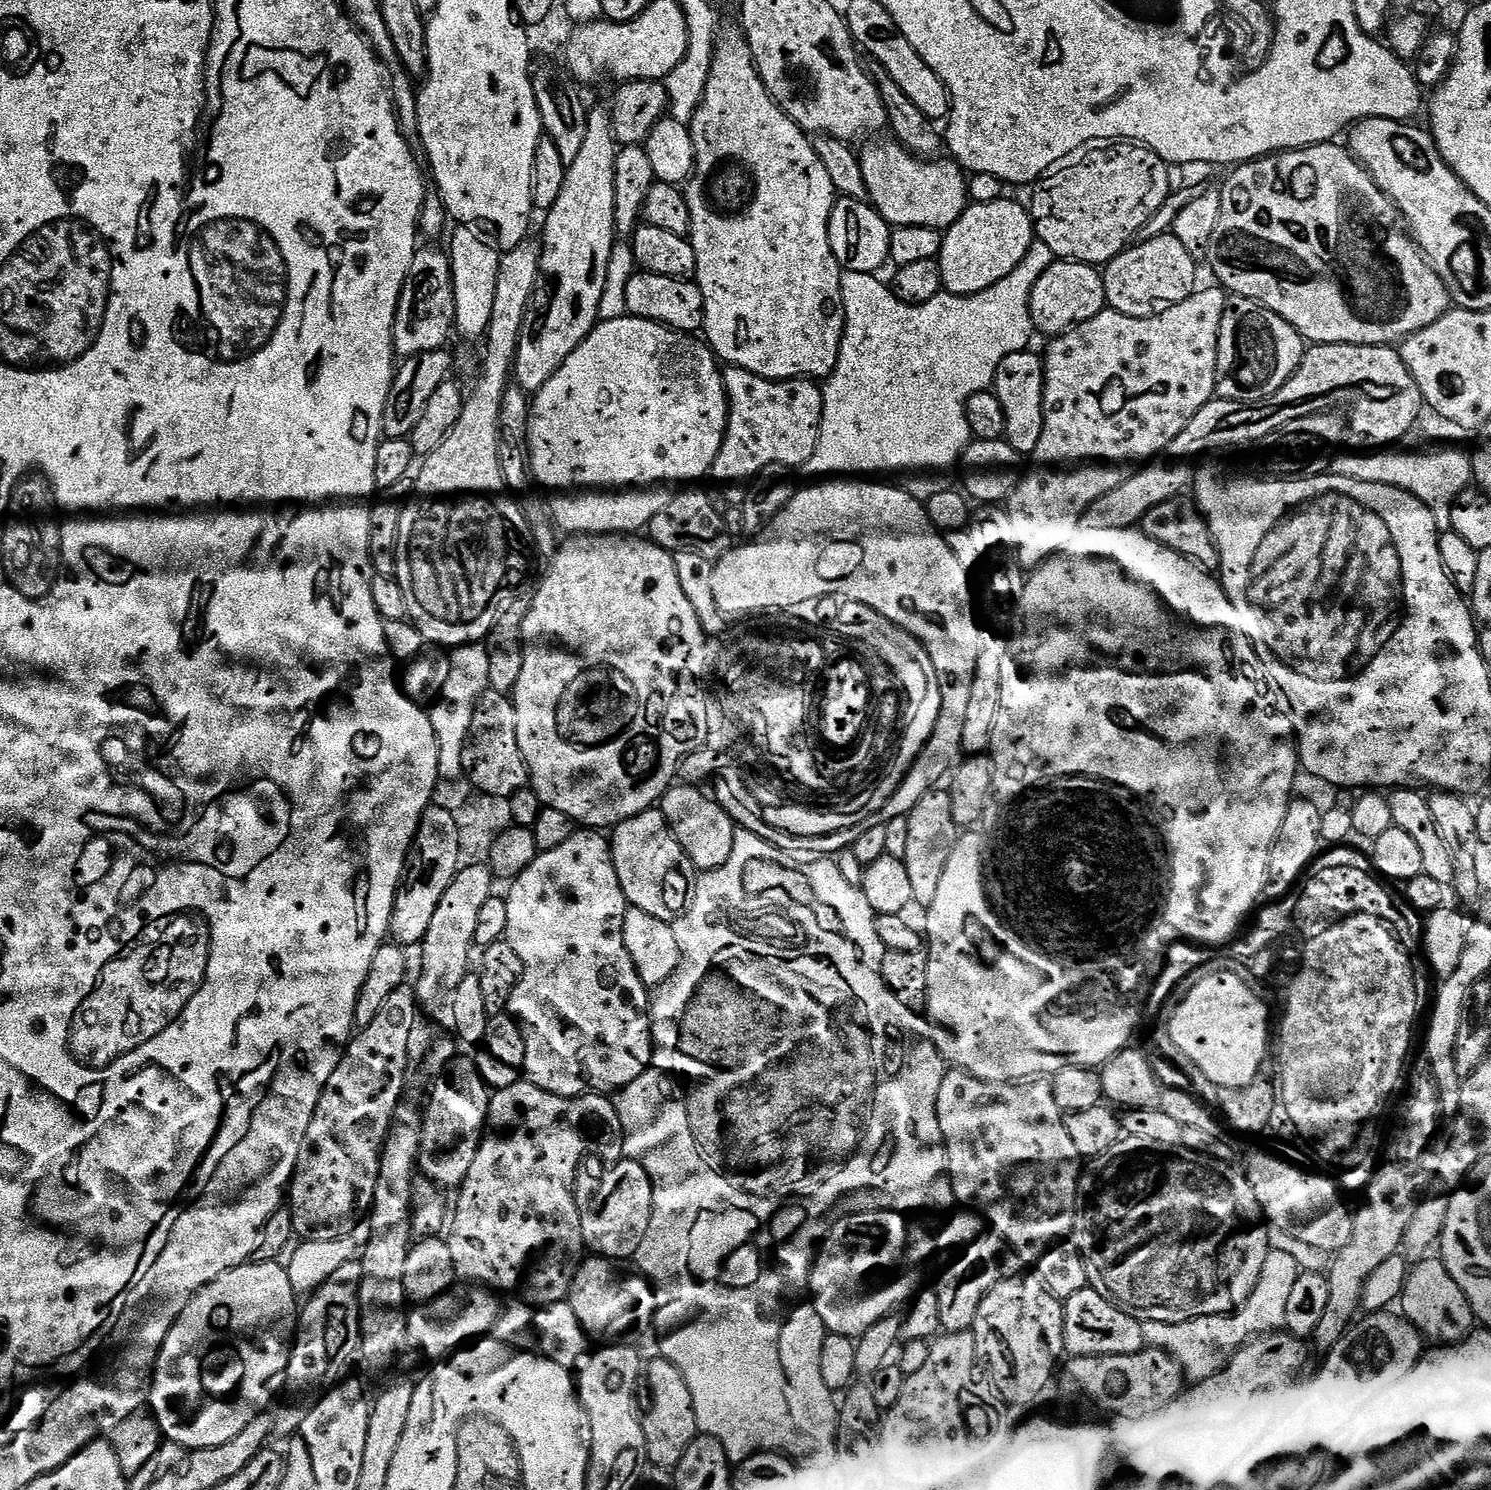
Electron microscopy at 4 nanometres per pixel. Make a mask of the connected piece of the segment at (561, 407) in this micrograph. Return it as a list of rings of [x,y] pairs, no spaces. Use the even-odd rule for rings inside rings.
[[[623,316],[622,318],[614,318],[613,320],[600,320],[596,327],[592,329],[592,333],[584,339],[581,344],[576,347],[574,354],[570,354],[570,358],[566,358],[566,362],[562,362],[562,366],[555,372],[544,386],[534,393],[534,399],[530,404],[530,412],[533,417],[540,419],[540,469],[534,472],[534,480],[541,484],[544,488],[553,488],[556,492],[565,492],[568,496],[556,496],[550,500],[551,519],[554,521],[555,527],[564,534],[636,534],[641,530],[647,529],[652,516],[656,513],[656,509],[661,507],[662,495],[656,487],[659,484],[680,484],[676,486],[684,486],[689,482],[700,482],[703,476],[707,477],[712,471],[712,463],[714,458],[718,458],[718,450],[724,441],[724,431],[728,425],[728,392],[724,388],[724,374],[721,365],[718,363],[718,357],[707,343],[696,341],[695,335],[687,332],[677,332],[674,328],[666,328],[663,324],[647,320],[646,318],[638,318],[637,316]]]

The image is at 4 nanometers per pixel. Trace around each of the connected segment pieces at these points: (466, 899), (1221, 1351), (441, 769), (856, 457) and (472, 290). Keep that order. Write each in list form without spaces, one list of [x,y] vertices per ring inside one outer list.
[[[487,863],[469,866],[457,872],[454,882],[450,882],[450,890],[442,894],[442,902],[438,902],[438,910],[434,910],[430,930],[426,930],[424,943],[418,948],[420,977],[414,980],[414,987],[421,1009],[432,1008],[439,1000],[447,1001],[458,982],[469,975],[468,955],[474,952],[474,930],[478,927],[478,913],[494,895],[492,884],[494,885],[494,877]]]
[[[1271,1250],[1250,1298],[1241,1308],[1229,1312],[1227,1316],[1199,1316],[1177,1324],[1144,1320],[1144,1343],[1153,1348],[1161,1348],[1176,1359],[1189,1381],[1210,1378],[1249,1340],[1263,1336],[1266,1332],[1278,1332],[1284,1328],[1286,1305],[1300,1273],[1298,1262],[1294,1262],[1291,1254],[1285,1254],[1282,1250]]]
[[[483,643],[463,644],[450,652],[450,678],[442,686],[442,694],[431,705],[430,715],[434,734],[438,738],[438,774],[440,781],[434,786],[432,804],[442,806],[442,810],[457,813],[466,806],[474,789],[468,777],[464,775],[462,750],[470,734],[470,722],[474,722],[474,710],[485,692],[489,691],[490,654]]]
[[[1033,242],[1026,258],[1009,276],[999,280],[994,286],[990,286],[981,292],[975,292],[972,296],[950,296],[941,294],[930,298],[921,304],[907,304],[902,302],[892,291],[887,283],[879,279],[879,275],[871,272],[845,271],[840,277],[842,286],[842,298],[844,299],[844,333],[838,350],[838,360],[832,373],[822,384],[824,393],[824,409],[822,410],[822,422],[818,434],[818,446],[814,446],[814,452],[802,465],[802,472],[812,476],[808,478],[844,478],[849,474],[876,474],[872,472],[944,472],[961,463],[964,450],[973,439],[970,430],[970,422],[966,418],[966,406],[964,403],[976,392],[987,392],[993,387],[998,370],[998,362],[1006,358],[1011,352],[1023,352],[1034,337],[1032,327],[1032,315],[1030,314],[1030,294],[1034,282],[1047,268],[1052,265],[1054,257],[1050,246],[1039,242]]]
[[[460,226],[452,236],[452,245],[447,245],[446,251],[452,262],[452,292],[456,303],[456,318],[454,328],[457,333],[461,332],[468,340],[479,341],[487,336],[490,326],[490,314],[494,314],[494,290],[498,286],[498,266],[500,265],[501,253],[492,245],[482,239],[479,231],[468,226]]]

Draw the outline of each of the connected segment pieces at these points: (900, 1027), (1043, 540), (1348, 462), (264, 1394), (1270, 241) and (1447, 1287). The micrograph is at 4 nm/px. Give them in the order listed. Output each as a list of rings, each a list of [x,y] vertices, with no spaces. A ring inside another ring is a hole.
[[[737,827],[734,834],[734,850],[726,866],[716,868],[712,872],[700,872],[696,878],[696,886],[692,903],[684,911],[683,916],[676,917],[672,924],[674,938],[678,938],[678,950],[680,951],[680,965],[678,970],[660,987],[655,989],[650,996],[650,1015],[652,1017],[652,1062],[646,1071],[634,1082],[627,1084],[625,1088],[619,1089],[614,1103],[618,1110],[618,1118],[622,1122],[624,1131],[624,1156],[629,1160],[638,1162],[642,1170],[652,1180],[652,1217],[650,1226],[646,1226],[646,1238],[642,1238],[642,1246],[638,1246],[634,1257],[635,1267],[639,1275],[643,1276],[652,1285],[652,1291],[656,1293],[656,1336],[660,1339],[659,1355],[670,1361],[686,1378],[686,1386],[690,1386],[690,1398],[694,1398],[694,1414],[696,1415],[696,1427],[701,1433],[715,1437],[716,1441],[726,1450],[729,1461],[733,1465],[740,1464],[755,1452],[761,1450],[775,1450],[789,1458],[795,1458],[800,1462],[808,1462],[813,1458],[822,1458],[829,1451],[836,1447],[836,1413],[838,1411],[838,1400],[833,1389],[822,1382],[822,1342],[826,1335],[826,1329],[822,1318],[818,1318],[816,1308],[811,1302],[806,1302],[806,1293],[810,1288],[810,1277],[812,1274],[812,1262],[816,1259],[818,1245],[826,1235],[826,1223],[824,1219],[835,1210],[839,1204],[847,1202],[851,1196],[861,1196],[864,1199],[863,1207],[868,1210],[887,1210],[889,1212],[903,1212],[905,1214],[916,1214],[912,1212],[944,1212],[947,1213],[951,1204],[957,1203],[957,1198],[952,1192],[952,1183],[948,1180],[948,1155],[944,1149],[942,1138],[942,1126],[938,1126],[938,1086],[942,1086],[942,1078],[946,1071],[946,1061],[932,1041],[931,1027],[923,1015],[914,1010],[906,1010],[898,998],[886,986],[882,978],[882,962],[886,951],[882,938],[878,938],[878,926],[876,925],[876,912],[866,902],[863,888],[850,886],[846,878],[842,878],[842,870],[838,870],[835,859],[832,858],[808,858],[803,864],[803,859],[797,858],[791,852],[778,850],[770,842],[758,838],[758,834],[750,834],[750,830]],[[730,908],[737,908],[729,912]]]
[[[1220,286],[1208,288],[1205,292],[1193,291],[1191,296],[1186,297],[1182,302],[1167,305],[1161,316],[1149,314],[1146,316],[1127,316],[1121,312],[1105,310],[1090,318],[1083,320],[1080,324],[1061,332],[1059,336],[1051,341],[1048,348],[1048,356],[1044,360],[1044,425],[1042,436],[1038,438],[1038,444],[1034,453],[1036,461],[1028,473],[1017,479],[1016,487],[1009,494],[1006,501],[1006,511],[1010,514],[1010,526],[1014,526],[1014,542],[1016,543],[1014,555],[1020,561],[1020,567],[1025,570],[1035,570],[1045,560],[1061,552],[1074,538],[1074,534],[1080,531],[1085,510],[1096,501],[1102,494],[1114,490],[1121,482],[1132,475],[1133,466],[1143,465],[1151,461],[1157,454],[1163,453],[1168,444],[1185,428],[1206,406],[1206,402],[1217,395],[1216,390],[1216,359],[1218,358],[1218,334],[1222,326],[1222,314],[1228,301],[1225,289]]]
[[[1438,448],[1434,454],[1384,454],[1380,452],[1382,450],[1374,450],[1376,452],[1372,454],[1342,454],[1331,459],[1330,470],[1335,476],[1350,477],[1352,480],[1362,481],[1365,484],[1394,485],[1410,492],[1432,510],[1437,531],[1449,532],[1452,529],[1450,522],[1452,504],[1456,500],[1456,495],[1469,487],[1473,477],[1471,457],[1466,452],[1464,454],[1454,449],[1458,448]]]
[[[271,1260],[239,1264],[237,1268],[231,1268],[222,1274],[218,1274],[218,1278],[214,1278],[205,1288],[193,1294],[190,1302],[180,1311],[174,1326],[166,1334],[166,1338],[162,1342],[160,1353],[156,1356],[156,1367],[152,1369],[150,1387],[146,1392],[146,1404],[155,1416],[161,1437],[165,1441],[173,1440],[174,1443],[181,1444],[184,1450],[191,1450],[194,1448],[217,1448],[222,1446],[222,1442],[230,1442],[230,1438],[242,1434],[242,1430],[246,1430],[246,1426],[250,1426],[252,1419],[259,1412],[263,1412],[269,1407],[268,1403],[271,1402],[272,1395],[281,1391],[284,1371],[288,1365],[290,1329],[293,1327],[297,1316],[298,1298],[290,1286],[288,1269]]]
[[[1343,143],[1311,144],[1309,148],[1284,150],[1279,154],[1249,160],[1247,164],[1233,167],[1229,172],[1232,173],[1229,174],[1228,181],[1220,188],[1222,214],[1218,214],[1218,226],[1214,226],[1214,234],[1210,238],[1210,246],[1206,253],[1206,261],[1208,260],[1209,266],[1212,267],[1213,274],[1221,280],[1217,281],[1229,293],[1260,301],[1278,313],[1286,322],[1290,322],[1300,331],[1305,341],[1312,344],[1387,345],[1430,326],[1439,316],[1449,311],[1450,297],[1446,286],[1402,223],[1401,209],[1392,203],[1388,193],[1376,185],[1367,168]]]
[[[1425,1258],[1411,1265],[1404,1277],[1404,1289],[1400,1292],[1398,1308],[1404,1319],[1419,1328],[1429,1341],[1436,1340],[1432,1342],[1463,1340],[1474,1328],[1472,1307],[1466,1294],[1462,1294],[1458,1282],[1450,1278],[1450,1270],[1446,1270],[1443,1260],[1439,1258]]]

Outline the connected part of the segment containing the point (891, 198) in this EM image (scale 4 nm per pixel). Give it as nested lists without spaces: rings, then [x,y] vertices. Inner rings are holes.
[[[880,138],[869,139],[858,148],[862,178],[866,178],[868,197],[876,213],[888,225],[898,228],[930,226],[947,230],[970,203],[965,169],[951,158],[913,156],[895,138],[876,139]]]

